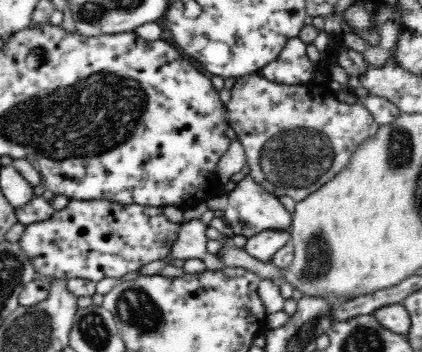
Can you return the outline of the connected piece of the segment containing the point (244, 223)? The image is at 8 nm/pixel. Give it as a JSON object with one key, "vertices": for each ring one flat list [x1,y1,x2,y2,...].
{"vertices":[[251,174,238,182,237,188,227,196,216,198,212,205,224,212,222,219,232,228,235,235,251,238,263,230,290,230,291,228,292,213,281,205,279,198,255,183]]}

